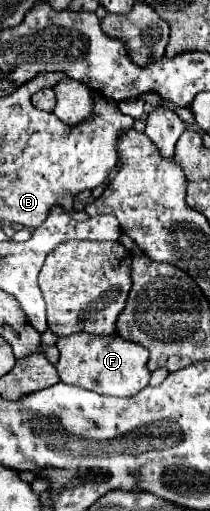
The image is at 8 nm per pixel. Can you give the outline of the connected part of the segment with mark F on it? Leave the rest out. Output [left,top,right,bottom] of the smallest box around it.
[56,334,148,396]

